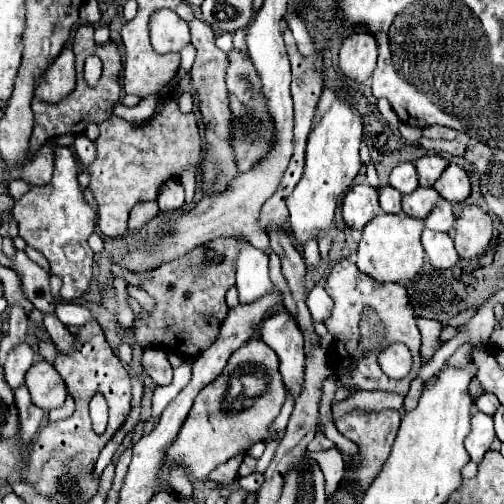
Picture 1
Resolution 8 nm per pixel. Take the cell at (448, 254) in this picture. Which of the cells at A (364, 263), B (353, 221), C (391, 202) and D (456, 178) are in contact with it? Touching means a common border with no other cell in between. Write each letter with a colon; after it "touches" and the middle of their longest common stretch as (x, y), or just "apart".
A: touches (422, 244)
B: apart
C: apart
D: apart

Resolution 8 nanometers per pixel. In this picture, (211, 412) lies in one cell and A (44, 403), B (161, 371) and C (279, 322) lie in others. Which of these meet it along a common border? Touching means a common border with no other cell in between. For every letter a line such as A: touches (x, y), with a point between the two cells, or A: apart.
A: apart
B: apart
C: touches (278, 362)

